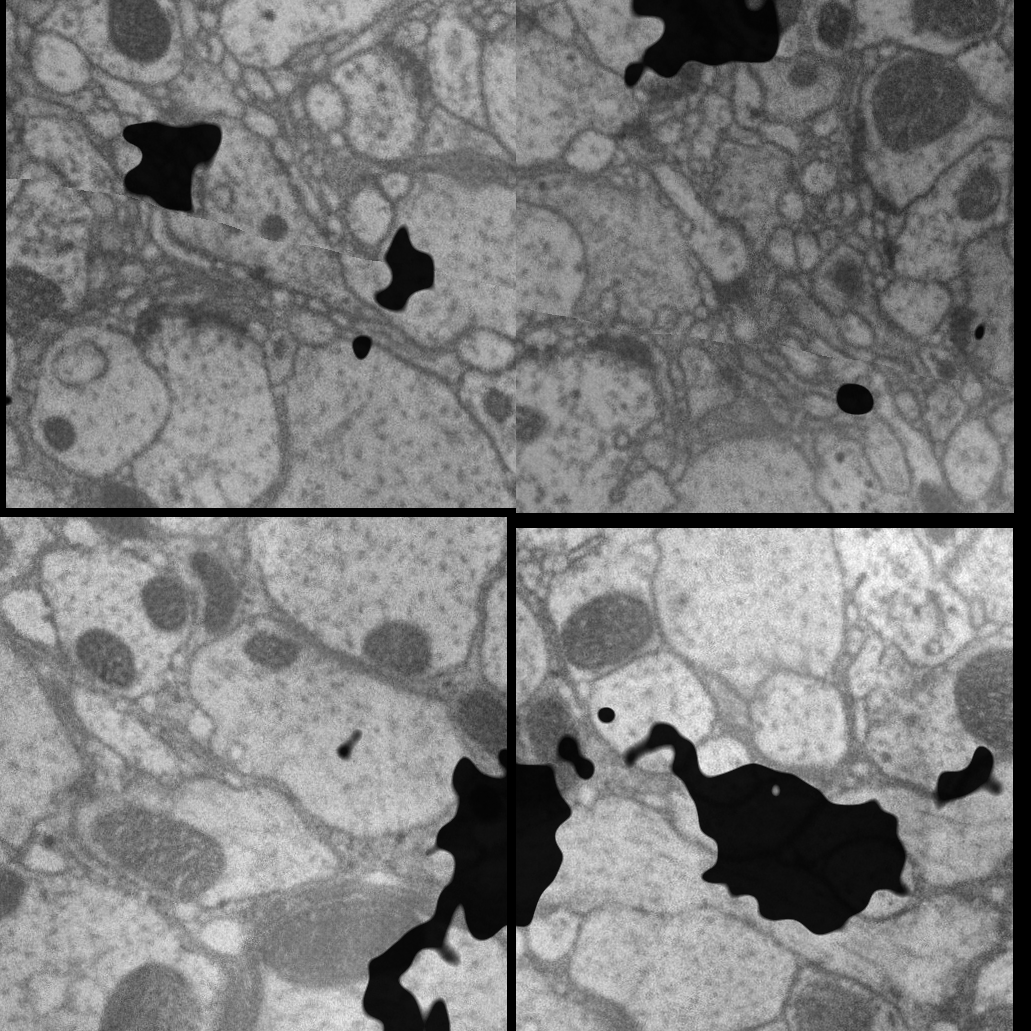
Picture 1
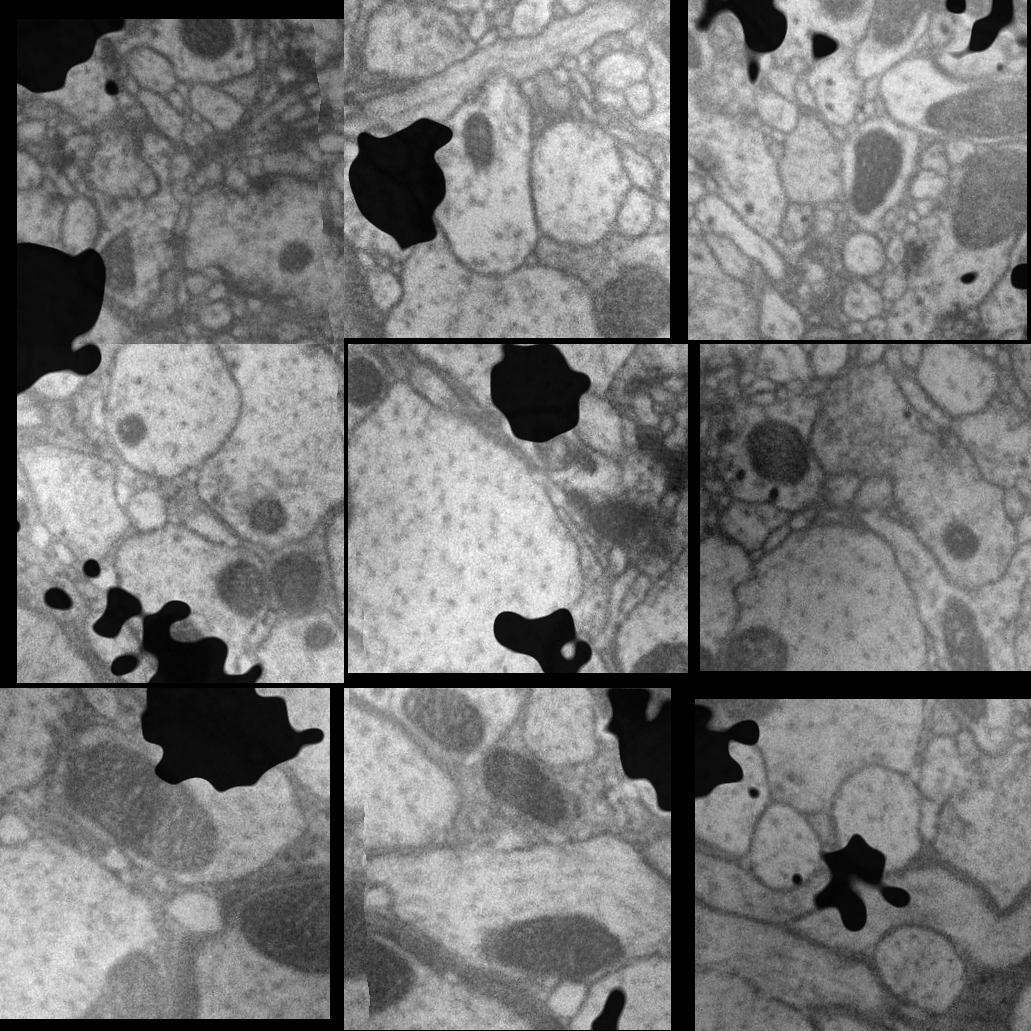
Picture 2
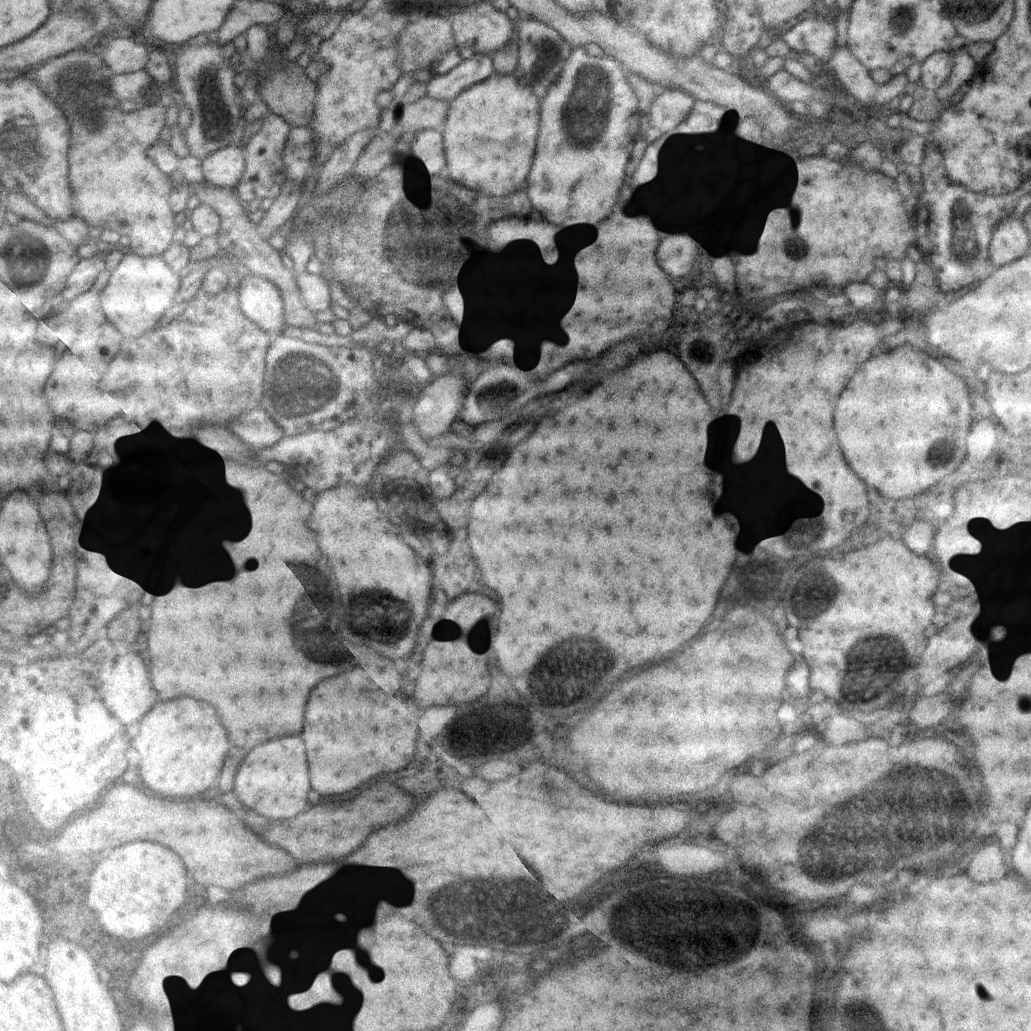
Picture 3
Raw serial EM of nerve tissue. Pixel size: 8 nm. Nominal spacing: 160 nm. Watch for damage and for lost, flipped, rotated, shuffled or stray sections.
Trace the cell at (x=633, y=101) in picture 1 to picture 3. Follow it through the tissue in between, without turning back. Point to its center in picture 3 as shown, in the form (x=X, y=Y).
(x=491, y=132)

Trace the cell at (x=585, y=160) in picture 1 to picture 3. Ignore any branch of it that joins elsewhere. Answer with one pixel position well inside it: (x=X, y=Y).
(x=427, y=150)

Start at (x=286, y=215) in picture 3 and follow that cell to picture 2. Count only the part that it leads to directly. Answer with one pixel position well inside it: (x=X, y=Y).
(x=717, y=217)

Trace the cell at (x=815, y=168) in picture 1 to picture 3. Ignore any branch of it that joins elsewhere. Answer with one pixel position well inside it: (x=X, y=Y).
(x=226, y=169)

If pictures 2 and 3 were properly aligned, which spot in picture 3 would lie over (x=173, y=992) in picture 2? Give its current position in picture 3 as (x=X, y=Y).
(x=816, y=1009)

